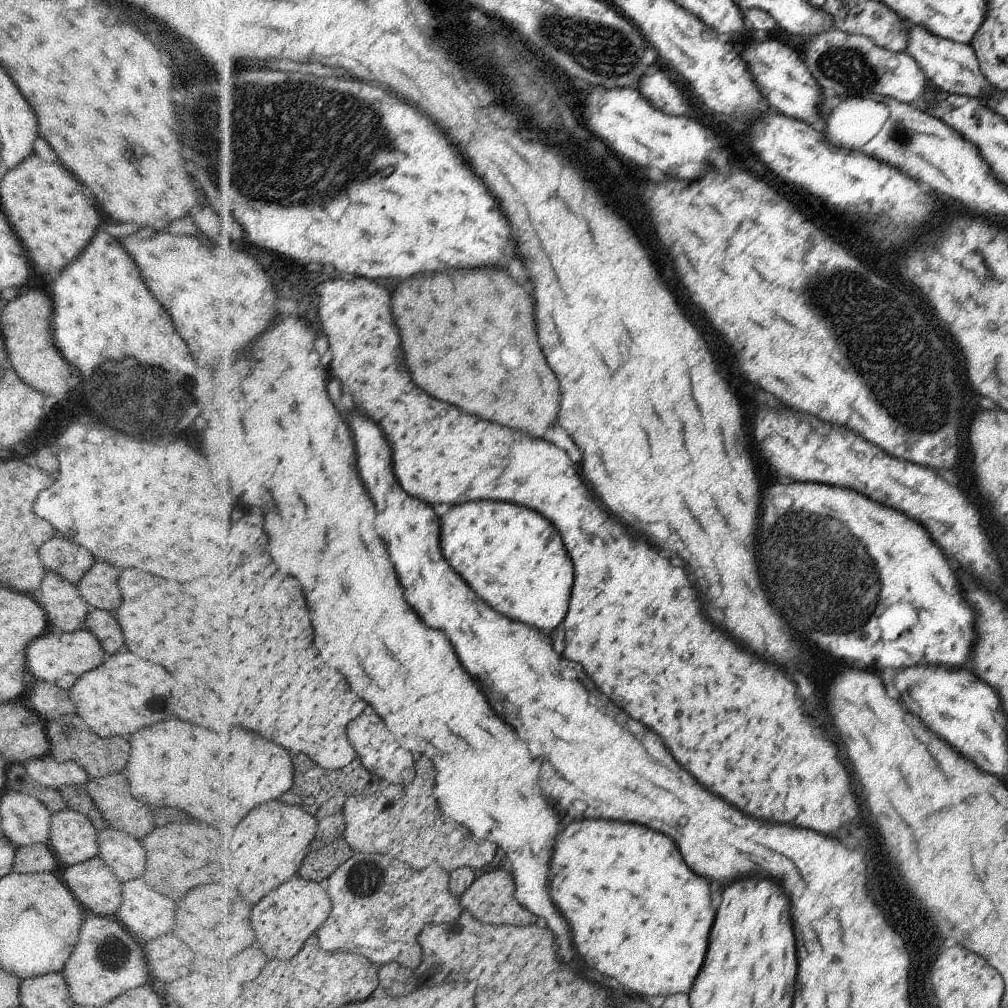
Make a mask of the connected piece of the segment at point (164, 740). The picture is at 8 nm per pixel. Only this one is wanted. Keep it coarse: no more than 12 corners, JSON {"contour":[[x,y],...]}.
{"contour":[[172,718],[129,739],[132,797],[238,826],[291,751]]}

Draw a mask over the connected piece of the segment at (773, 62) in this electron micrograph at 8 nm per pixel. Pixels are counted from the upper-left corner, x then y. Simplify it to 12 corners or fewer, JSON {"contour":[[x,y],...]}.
{"contour":[[776,40],[739,43],[760,92],[795,120],[829,118],[803,56]]}

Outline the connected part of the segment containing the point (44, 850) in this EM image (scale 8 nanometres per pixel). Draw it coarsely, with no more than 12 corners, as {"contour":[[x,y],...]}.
{"contour":[[49,845],[17,848],[11,873],[55,873]]}

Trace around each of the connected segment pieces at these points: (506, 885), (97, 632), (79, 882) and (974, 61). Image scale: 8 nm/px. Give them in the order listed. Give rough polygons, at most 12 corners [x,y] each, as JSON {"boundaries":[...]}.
{"boundaries":[[[504,870],[476,879],[461,897],[483,923],[534,924]],[[96,609],[81,629],[92,632],[108,656],[124,650],[114,613]],[[97,856],[62,877],[88,914],[114,918],[121,883]],[[910,21],[906,53],[945,94],[984,102],[996,88],[971,45]]]}

